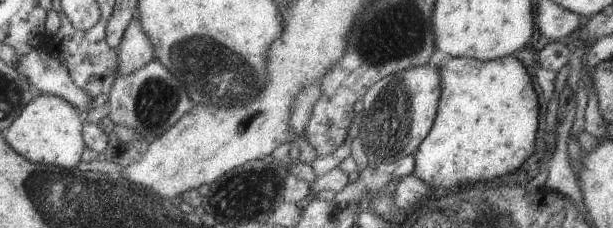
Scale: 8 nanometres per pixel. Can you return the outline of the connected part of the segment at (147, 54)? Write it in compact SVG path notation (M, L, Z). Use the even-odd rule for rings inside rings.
M139 19L130 20L117 48L117 76L122 77L143 68L153 60L154 56L153 45L140 25Z

